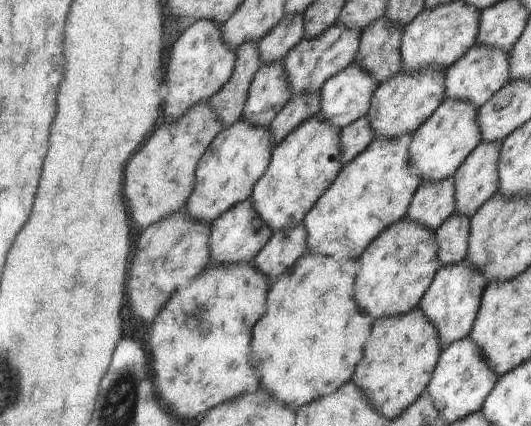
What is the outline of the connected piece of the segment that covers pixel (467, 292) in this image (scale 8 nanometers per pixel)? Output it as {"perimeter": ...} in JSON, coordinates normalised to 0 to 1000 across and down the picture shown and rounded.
{"perimeter":[[[878,606],[827,629],[787,723],[819,758],[836,812],[885,789],[917,669],[919,657],[913,643],[887,622]]]}

